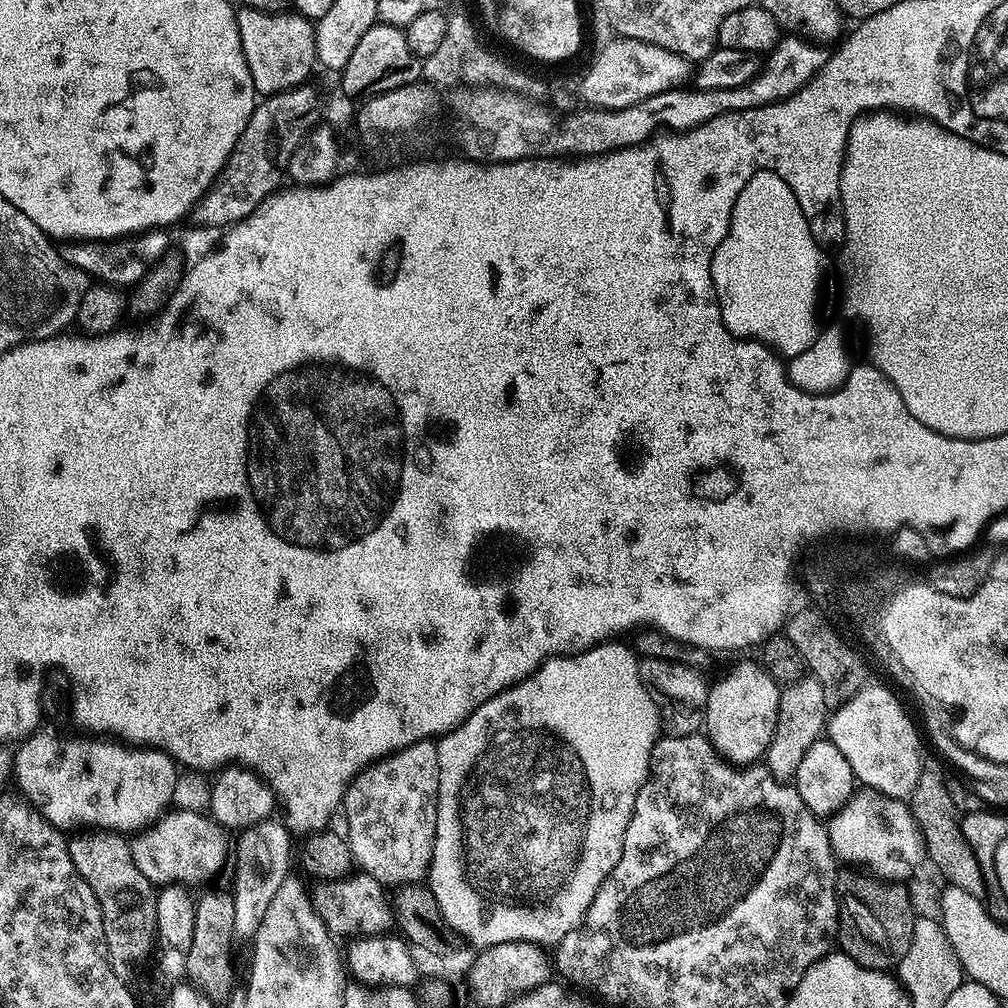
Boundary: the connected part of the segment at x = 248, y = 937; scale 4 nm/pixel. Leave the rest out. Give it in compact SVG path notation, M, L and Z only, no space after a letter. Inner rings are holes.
M269 818L243 829L234 840L234 864L236 873L232 876L230 891L234 898L234 936L237 941L251 941L255 937L258 926L262 926L262 918L266 918L266 909L271 899L278 892L278 886L288 875L288 868L294 864L294 848L292 852L293 833L288 831L287 824L276 818Z

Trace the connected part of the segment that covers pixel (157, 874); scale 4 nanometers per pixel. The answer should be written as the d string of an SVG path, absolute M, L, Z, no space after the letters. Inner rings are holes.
M169 810L152 825L131 837L133 860L155 886L204 884L212 880L230 860L230 836L210 815Z

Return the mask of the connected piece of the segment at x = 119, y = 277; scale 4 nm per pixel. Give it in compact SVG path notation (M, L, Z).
M149 228L148 231L114 240L73 240L59 245L60 256L89 278L105 284L117 286L134 286L150 270L158 258L170 247L167 231Z

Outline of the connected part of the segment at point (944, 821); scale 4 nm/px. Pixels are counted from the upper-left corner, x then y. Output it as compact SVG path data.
M925 759L920 767L917 785L910 797L910 807L924 839L927 857L932 859L951 887L966 890L966 894L985 895L982 869L974 858L974 850L967 845L960 829L961 817L952 801L953 789L944 781L944 768L936 760Z

